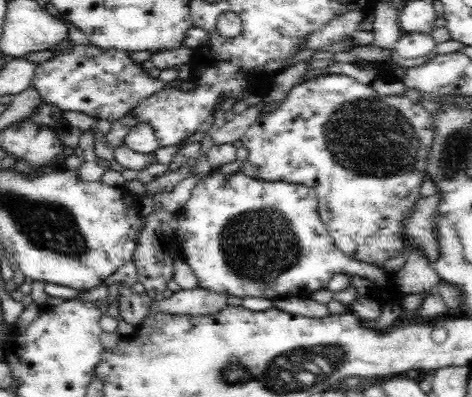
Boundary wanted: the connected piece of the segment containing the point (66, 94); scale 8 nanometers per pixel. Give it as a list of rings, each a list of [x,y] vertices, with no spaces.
[[[78,45],[73,48],[73,51],[70,51],[69,53],[59,53],[54,50],[58,54],[57,57],[54,57],[53,59],[50,59],[49,61],[46,62],[40,62],[38,64],[38,68],[36,68],[36,76],[32,78],[32,86],[36,87],[36,90],[38,90],[39,95],[41,100],[44,100],[46,102],[50,102],[52,104],[58,105],[58,108],[60,110],[72,110],[76,112],[82,112],[84,114],[88,114],[88,116],[93,116],[94,118],[97,118],[97,120],[107,120],[108,122],[116,122],[116,120],[120,120],[123,116],[128,115],[142,100],[146,100],[149,96],[152,96],[152,94],[156,94],[156,92],[162,92],[162,90],[165,89],[176,89],[177,91],[193,91],[196,88],[196,84],[192,81],[192,79],[188,80],[182,80],[177,78],[176,80],[166,82],[163,81],[160,78],[152,78],[151,76],[148,76],[147,72],[142,71],[140,69],[139,65],[140,64],[134,64],[131,63],[128,60],[128,57],[126,57],[126,52],[118,52],[115,49],[112,50],[98,50],[94,45],[89,45],[89,46],[83,46],[83,45]]]

